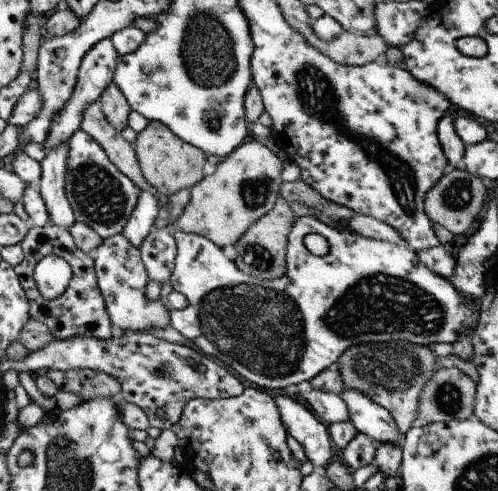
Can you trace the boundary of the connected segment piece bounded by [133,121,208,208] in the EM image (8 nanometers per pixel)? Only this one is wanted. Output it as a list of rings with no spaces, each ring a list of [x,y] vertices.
[[[149,121],[148,126],[139,132],[133,144],[135,158],[139,162],[146,182],[156,190],[161,208],[172,194],[182,189],[191,189],[205,177],[204,164],[208,155],[196,146],[180,140],[166,125]]]

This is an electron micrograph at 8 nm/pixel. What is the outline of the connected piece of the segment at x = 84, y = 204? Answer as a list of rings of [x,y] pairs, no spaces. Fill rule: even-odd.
[[[79,129],[70,137],[68,143],[68,168],[66,168],[66,182],[64,190],[68,204],[72,206],[75,222],[82,222],[99,234],[103,240],[120,234],[134,212],[140,196],[138,188],[127,176],[124,176],[108,158],[106,151],[89,134]]]

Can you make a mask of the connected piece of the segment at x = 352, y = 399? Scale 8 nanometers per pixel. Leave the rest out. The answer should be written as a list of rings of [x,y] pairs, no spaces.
[[[346,390],[341,394],[350,412],[350,421],[359,433],[364,433],[376,443],[400,446],[404,434],[388,410],[372,402],[358,390]]]

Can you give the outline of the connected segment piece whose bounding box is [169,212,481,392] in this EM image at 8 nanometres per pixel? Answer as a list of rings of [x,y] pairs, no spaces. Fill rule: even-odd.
[[[310,212],[306,216],[295,219],[293,227],[288,235],[287,253],[286,253],[286,274],[280,276],[280,278],[271,281],[261,281],[248,276],[245,272],[242,272],[235,261],[230,260],[226,254],[224,254],[223,248],[214,244],[211,239],[208,239],[200,234],[192,234],[182,232],[182,230],[176,230],[173,234],[176,241],[177,252],[176,258],[174,258],[174,268],[172,272],[172,286],[173,290],[184,294],[188,301],[185,308],[169,309],[171,325],[190,342],[194,342],[194,346],[198,350],[206,354],[206,356],[213,356],[216,360],[224,362],[227,368],[232,368],[238,376],[246,378],[256,384],[260,388],[264,388],[267,391],[278,390],[278,388],[286,388],[286,386],[296,386],[300,382],[306,382],[314,378],[317,374],[326,370],[330,364],[338,361],[341,354],[350,348],[350,346],[358,346],[358,344],[366,343],[382,343],[388,341],[404,341],[420,346],[434,346],[440,342],[447,342],[448,344],[454,344],[458,338],[462,338],[462,334],[471,334],[479,319],[481,300],[466,300],[452,284],[450,279],[442,278],[438,274],[434,274],[434,270],[430,270],[418,260],[418,254],[413,252],[407,246],[398,244],[392,244],[392,242],[377,241],[371,238],[360,236],[345,230],[338,230],[331,226],[331,220],[324,218],[322,214],[316,214]],[[315,232],[321,234],[326,238],[329,244],[329,252],[324,256],[316,256],[312,254],[304,245],[304,236]]]

